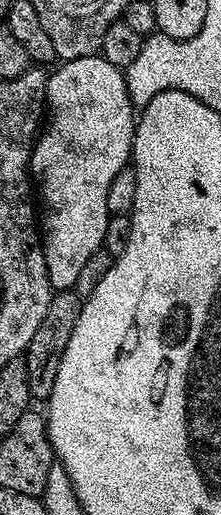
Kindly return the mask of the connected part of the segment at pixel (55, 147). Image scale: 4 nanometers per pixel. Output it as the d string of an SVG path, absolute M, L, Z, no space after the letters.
M100 54L67 60L59 63L53 71L46 82L48 115L30 150L30 174L40 201L40 239L50 287L70 290L76 278L80 278L84 262L102 248L112 215L108 210L108 190L112 178L127 167L132 156L132 105L123 69L112 66L112 62Z

